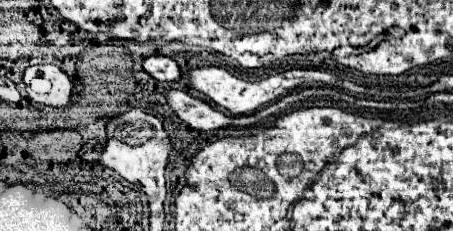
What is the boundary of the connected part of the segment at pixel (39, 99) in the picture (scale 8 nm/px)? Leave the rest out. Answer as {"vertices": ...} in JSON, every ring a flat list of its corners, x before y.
{"vertices":[[31,65,21,81,27,87,27,97,35,103,49,107,67,107,71,103,73,83,55,65]]}

